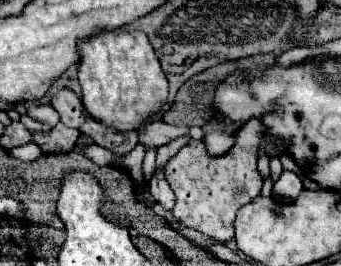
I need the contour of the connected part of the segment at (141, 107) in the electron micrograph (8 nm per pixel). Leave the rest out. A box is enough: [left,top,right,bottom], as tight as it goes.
[78,31,168,131]

